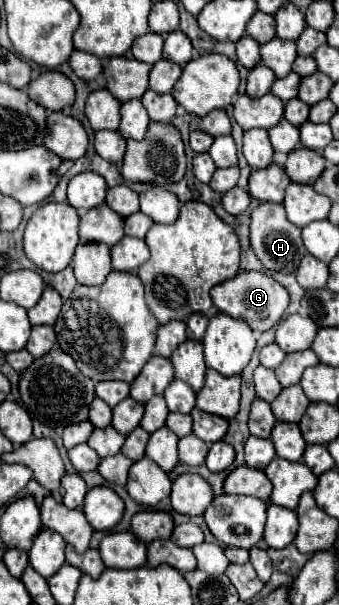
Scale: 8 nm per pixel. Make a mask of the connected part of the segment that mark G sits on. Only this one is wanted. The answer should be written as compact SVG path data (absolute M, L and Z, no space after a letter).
M239 271L233 279L215 285L211 289L211 299L217 311L235 319L243 319L257 333L275 327L289 305L287 289L283 289L283 285L279 285L273 277L265 275L263 271Z

